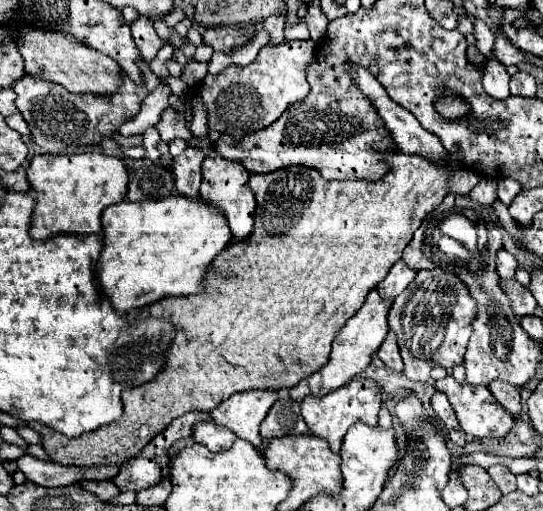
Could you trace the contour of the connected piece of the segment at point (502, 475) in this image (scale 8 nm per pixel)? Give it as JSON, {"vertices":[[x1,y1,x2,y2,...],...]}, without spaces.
{"vertices":[[494,465,494,467,488,469,488,473,496,481,496,485,500,487,502,495,516,491,516,475,512,475,504,465]]}

